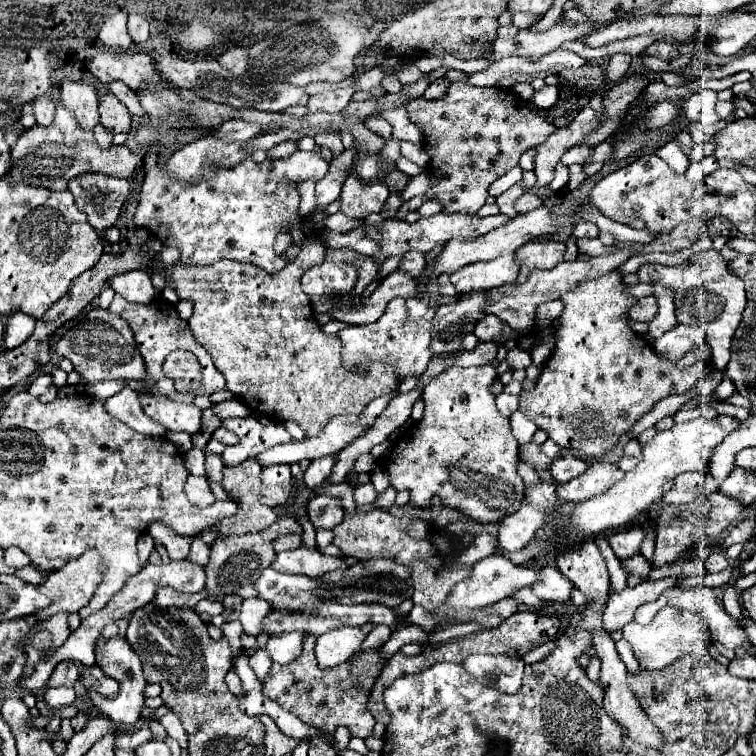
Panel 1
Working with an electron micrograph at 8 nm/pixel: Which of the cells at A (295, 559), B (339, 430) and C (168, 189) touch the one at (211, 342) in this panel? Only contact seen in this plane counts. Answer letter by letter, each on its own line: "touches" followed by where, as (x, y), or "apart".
A: apart
B: touches (326, 422)
C: touches (240, 262)

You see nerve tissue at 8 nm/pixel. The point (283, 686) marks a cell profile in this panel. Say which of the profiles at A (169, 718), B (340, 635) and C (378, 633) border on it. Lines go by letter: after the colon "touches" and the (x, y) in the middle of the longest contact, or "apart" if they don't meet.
A: apart
B: touches (317, 660)
C: touches (364, 651)

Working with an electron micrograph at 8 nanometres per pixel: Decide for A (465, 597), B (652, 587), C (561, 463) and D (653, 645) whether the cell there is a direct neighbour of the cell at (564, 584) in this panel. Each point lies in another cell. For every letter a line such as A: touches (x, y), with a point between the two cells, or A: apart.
A: touches (537, 580)
B: apart
C: apart
D: apart

